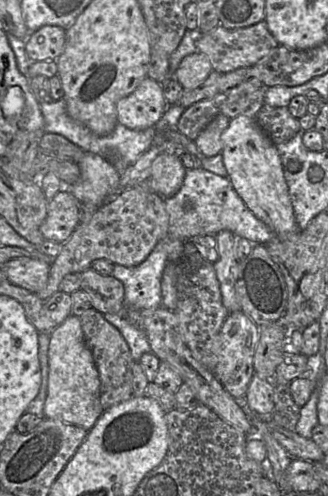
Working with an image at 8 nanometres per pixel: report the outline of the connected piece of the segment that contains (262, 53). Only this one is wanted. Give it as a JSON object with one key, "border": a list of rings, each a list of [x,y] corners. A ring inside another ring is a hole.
{"border":[[[265,20],[249,27],[237,29],[227,29],[222,25],[218,25],[207,34],[197,34],[195,44],[197,50],[208,57],[213,69],[221,74],[226,74],[239,68],[253,67],[274,48],[279,46],[278,41],[269,31]]]}

